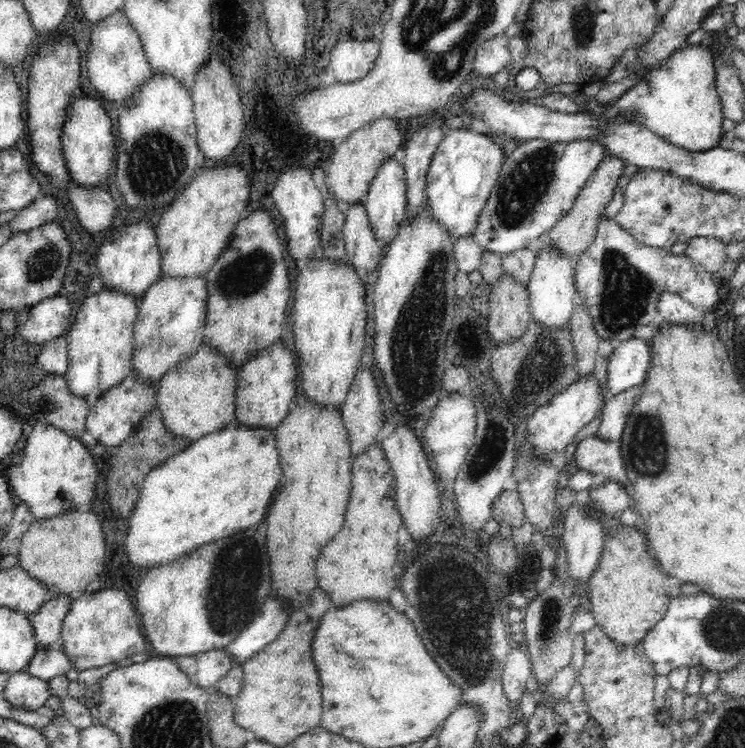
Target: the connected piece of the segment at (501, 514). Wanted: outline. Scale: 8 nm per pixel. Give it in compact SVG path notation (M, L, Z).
M513 485L506 487L492 502L492 516L498 523L509 524L510 528L520 528L524 524L524 505Z

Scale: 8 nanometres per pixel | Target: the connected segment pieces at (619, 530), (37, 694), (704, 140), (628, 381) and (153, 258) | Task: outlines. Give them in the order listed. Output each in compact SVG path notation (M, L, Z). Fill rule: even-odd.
M623 524L607 531L604 549L595 574L588 582L592 612L597 626L618 644L643 643L646 634L666 615L673 600L669 576L660 568L658 561L647 554L645 533L642 527Z
M25 671L12 674L2 694L10 705L26 710L45 706L46 700L51 696L49 681L30 676Z
M701 43L685 44L665 59L660 67L646 73L639 83L616 100L612 108L616 115L634 119L635 124L647 128L677 148L684 148L690 152L708 152L712 148L720 148L719 142L724 136L724 114L721 112L722 102L717 94L717 70L710 48Z
M631 337L623 340L607 359L607 382L610 394L641 386L648 374L652 351L646 340Z
M140 220L130 226L118 228L114 234L108 236L108 240L98 250L98 274L102 280L102 286L108 290L123 292L132 298L143 298L146 291L161 276L161 256L156 237L156 223L150 220Z

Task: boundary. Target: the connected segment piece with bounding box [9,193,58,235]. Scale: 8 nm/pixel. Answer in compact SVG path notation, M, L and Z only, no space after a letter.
M40 194L36 200L27 208L18 211L18 214L9 222L11 233L28 232L56 221L58 214L58 205L52 195Z

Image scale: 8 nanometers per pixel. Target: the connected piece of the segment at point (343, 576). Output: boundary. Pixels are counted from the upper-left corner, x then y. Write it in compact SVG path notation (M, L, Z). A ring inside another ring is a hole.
M372 444L366 452L360 452L352 463L351 493L347 504L345 519L340 532L332 538L328 546L320 550L318 556L318 588L328 593L334 607L348 606L355 600L388 600L390 592L397 588L397 575L394 564L398 554L398 528L403 523L396 506L395 478L390 461L386 458L382 445Z

